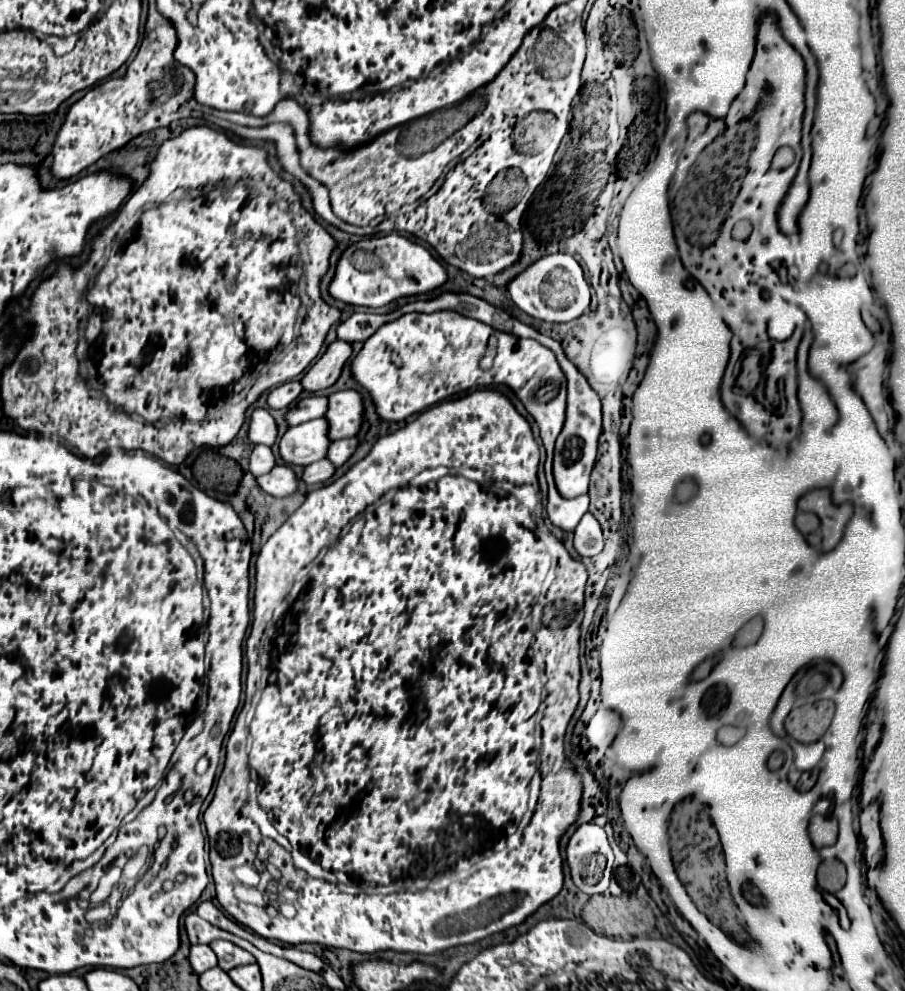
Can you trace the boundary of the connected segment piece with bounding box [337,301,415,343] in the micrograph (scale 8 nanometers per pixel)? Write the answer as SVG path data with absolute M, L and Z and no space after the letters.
M415 301L403 305L401 309L395 309L395 311L391 311L391 313L385 313L385 315L377 315L377 313L355 313L355 315L351 315L347 321L339 323L339 327L337 327L337 337L343 339L343 341L347 341L347 343L365 341L365 339L369 339L369 335L375 333L383 323L395 321L395 319L399 319L401 315L413 313L413 311L415 311Z

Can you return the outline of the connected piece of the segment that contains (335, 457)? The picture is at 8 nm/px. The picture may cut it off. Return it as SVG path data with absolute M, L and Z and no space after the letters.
M351 437L351 439L339 439L339 441L333 441L331 447L329 447L329 453L327 453L327 459L335 465L335 467L341 467L357 449L359 441L357 437Z

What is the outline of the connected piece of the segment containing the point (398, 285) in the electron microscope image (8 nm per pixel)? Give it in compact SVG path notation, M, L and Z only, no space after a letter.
M393 232L385 237L365 237L345 249L329 293L349 305L379 309L399 297L421 295L439 289L447 281L445 267L421 245Z

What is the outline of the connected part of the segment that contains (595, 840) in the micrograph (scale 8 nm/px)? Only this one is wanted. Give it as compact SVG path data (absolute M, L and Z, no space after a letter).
M595 823L581 825L567 845L573 883L587 895L603 893L613 875L613 851L605 831Z

